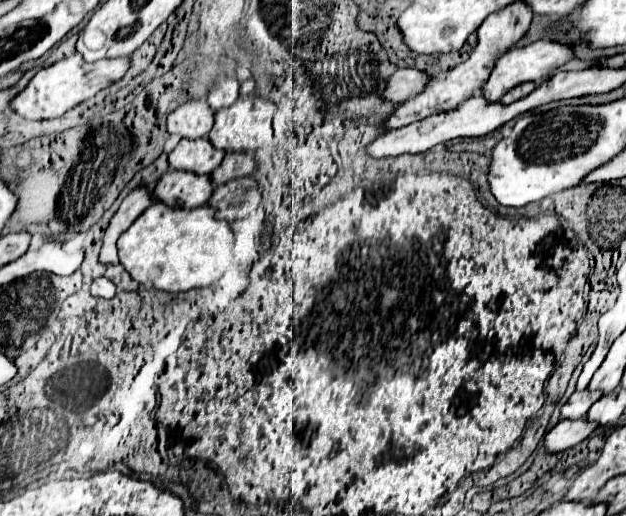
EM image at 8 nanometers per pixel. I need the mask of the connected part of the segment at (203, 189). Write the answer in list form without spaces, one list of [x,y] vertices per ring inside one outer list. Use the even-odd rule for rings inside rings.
[[[168,171],[150,191],[152,201],[166,203],[174,209],[192,209],[206,205],[214,191],[208,175],[192,175],[186,171]]]

